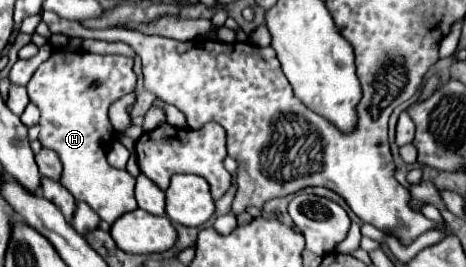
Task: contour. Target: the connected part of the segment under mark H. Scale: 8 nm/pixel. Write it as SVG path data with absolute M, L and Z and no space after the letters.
M55 50L27 84L31 102L41 110L39 140L45 148L55 150L63 162L61 184L75 200L87 202L107 224L137 208L133 194L135 178L127 170L111 168L101 148L101 144L113 138L113 126L107 116L109 106L137 88L133 66L133 58L127 56L63 54Z

